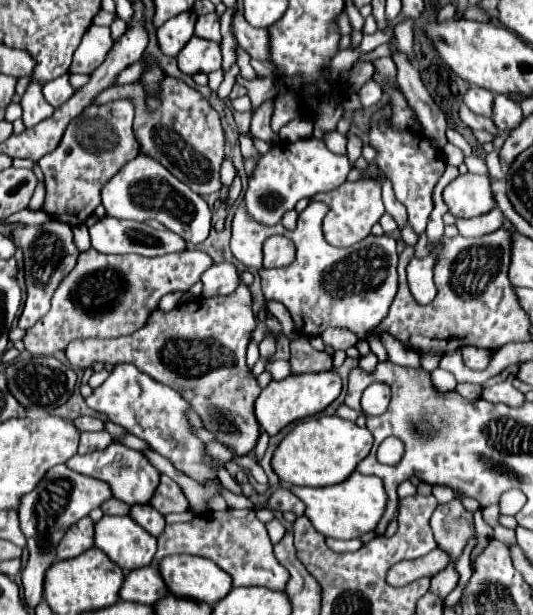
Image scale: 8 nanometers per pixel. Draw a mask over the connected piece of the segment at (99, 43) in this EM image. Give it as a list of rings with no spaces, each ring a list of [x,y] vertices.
[[[92,25],[92,29],[86,31],[82,43],[74,52],[70,73],[87,75],[94,73],[98,66],[102,65],[102,61],[106,59],[110,45],[112,45],[110,29]]]

